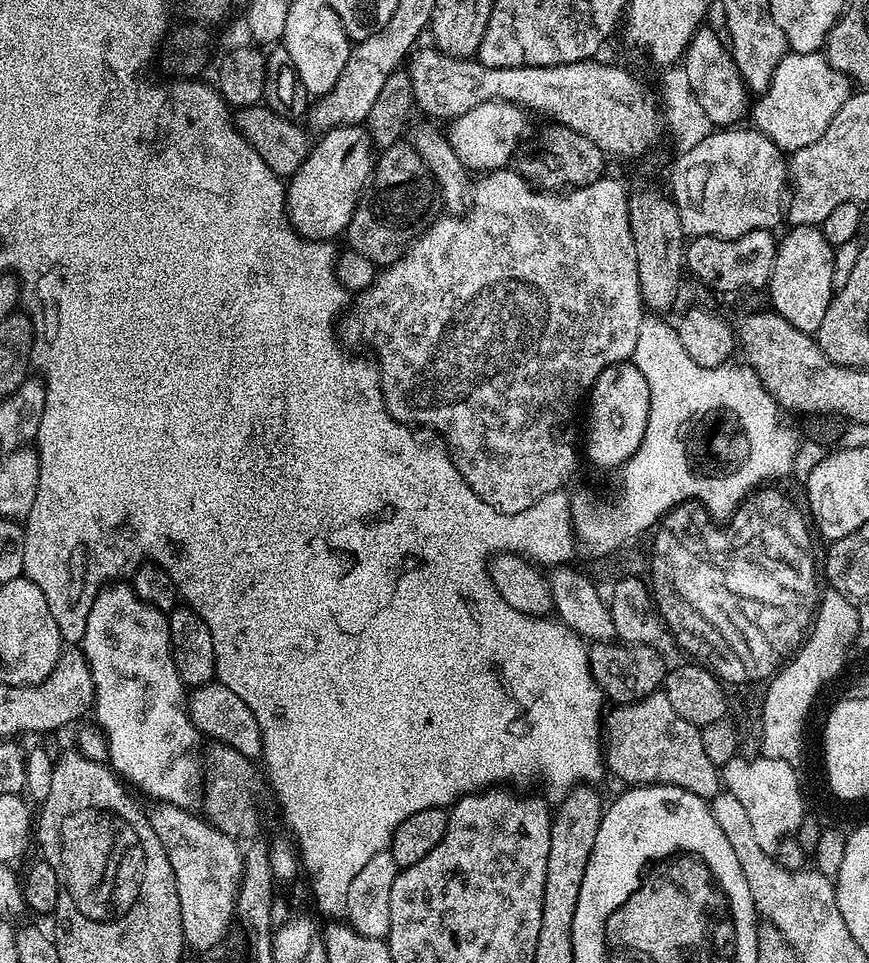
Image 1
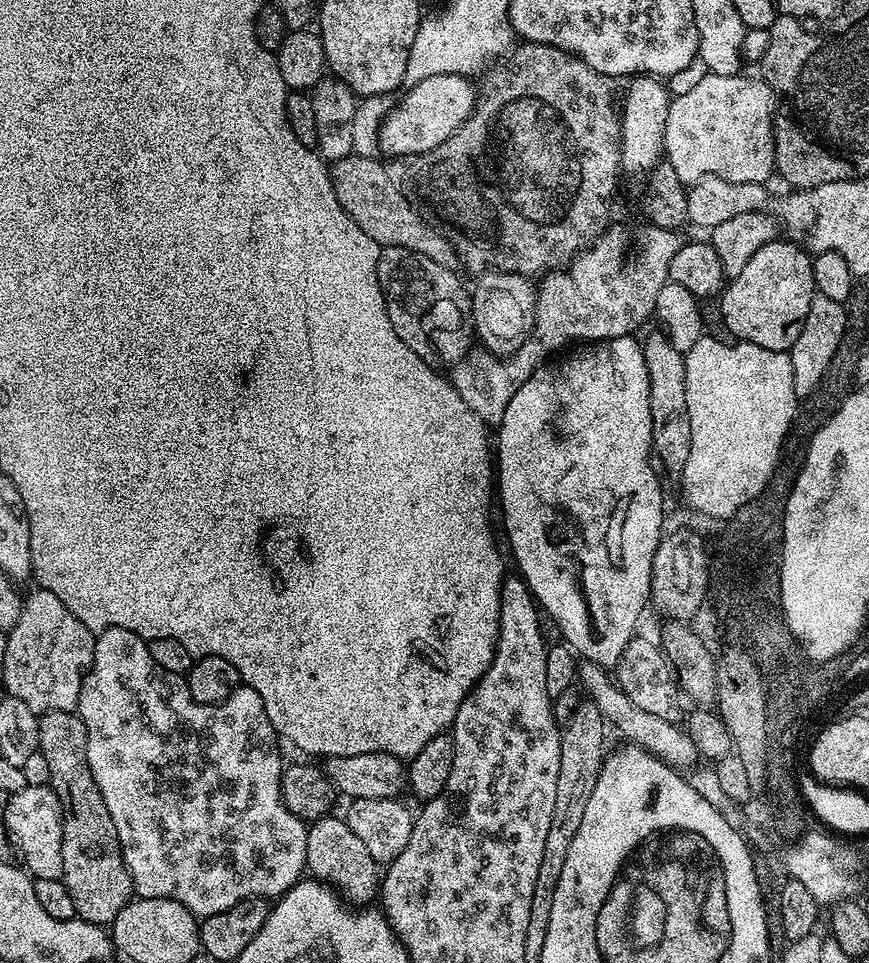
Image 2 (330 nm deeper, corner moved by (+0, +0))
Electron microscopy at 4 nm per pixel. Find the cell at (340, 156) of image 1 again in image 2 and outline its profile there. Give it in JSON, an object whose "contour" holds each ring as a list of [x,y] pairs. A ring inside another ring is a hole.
{"contour":[[[447,72],[422,78],[422,82],[411,85],[400,105],[379,122],[379,151],[388,156],[415,158],[446,142],[446,138],[453,136],[476,109],[478,88],[468,80],[471,79],[467,75]]]}

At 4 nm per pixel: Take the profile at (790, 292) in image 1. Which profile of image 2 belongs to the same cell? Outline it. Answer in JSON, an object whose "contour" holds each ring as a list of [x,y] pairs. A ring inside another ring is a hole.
{"contour":[[[777,238],[762,246],[762,250],[742,266],[742,274],[727,281],[719,297],[720,316],[737,341],[757,344],[766,350],[788,352],[798,340],[811,300],[816,296],[812,256],[799,244]]]}

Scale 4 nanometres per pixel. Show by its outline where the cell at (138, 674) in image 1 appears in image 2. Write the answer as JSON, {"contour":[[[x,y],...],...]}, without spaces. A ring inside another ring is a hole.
{"contour":[[[107,628],[96,636],[92,666],[84,675],[76,712],[86,726],[86,762],[90,766],[90,774],[94,774],[94,782],[98,782],[98,790],[102,790],[102,802],[106,802],[106,810],[110,810],[110,818],[114,818],[114,830],[118,830],[120,849],[132,875],[132,891],[137,897],[174,899],[197,918],[203,918],[230,910],[230,906],[255,896],[279,898],[305,875],[308,824],[290,814],[284,805],[280,775],[284,773],[286,764],[280,761],[281,741],[266,714],[266,706],[262,706],[262,698],[258,698],[258,690],[237,686],[221,704],[194,702],[187,679],[170,670],[162,670],[162,666],[158,666],[150,655],[147,640],[130,630]]]}

